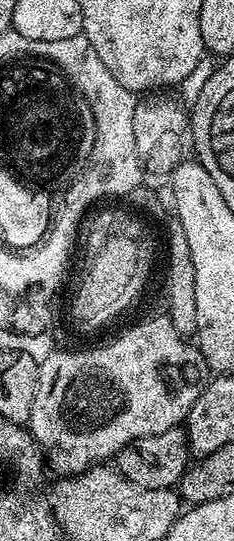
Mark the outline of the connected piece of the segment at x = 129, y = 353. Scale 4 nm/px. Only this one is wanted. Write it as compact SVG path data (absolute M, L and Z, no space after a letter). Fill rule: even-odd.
M159 314L132 328L124 327L118 343L111 348L75 356L46 356L39 365L29 421L31 437L39 445L46 467L51 467L59 478L77 476L118 456L125 445L137 438L180 427L205 387L203 356L194 343L187 343L191 342L175 329L171 319Z

